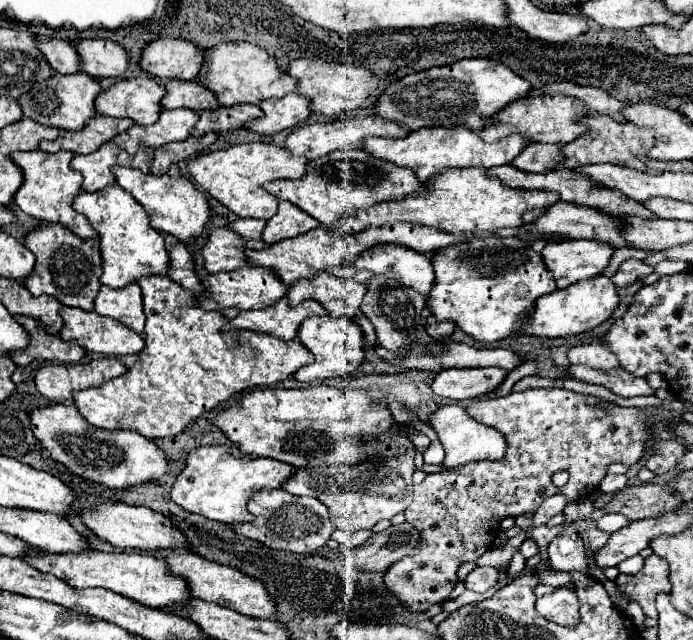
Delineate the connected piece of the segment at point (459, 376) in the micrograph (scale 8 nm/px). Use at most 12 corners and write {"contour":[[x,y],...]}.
{"contour":[[502,367],[446,369],[432,391],[476,399],[502,385]]}

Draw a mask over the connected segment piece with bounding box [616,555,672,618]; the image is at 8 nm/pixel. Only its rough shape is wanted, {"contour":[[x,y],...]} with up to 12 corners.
{"contour":[[650,555],[636,575],[618,575],[616,585],[658,618],[656,597],[670,593],[670,569]]}

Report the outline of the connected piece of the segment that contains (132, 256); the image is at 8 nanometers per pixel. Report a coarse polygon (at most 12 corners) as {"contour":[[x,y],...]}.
{"contour":[[120,185],[74,209],[100,235],[102,285],[166,275],[164,235]]}

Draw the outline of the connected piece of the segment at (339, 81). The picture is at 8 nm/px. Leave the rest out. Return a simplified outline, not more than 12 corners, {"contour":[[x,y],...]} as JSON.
{"contour":[[294,59],[288,73],[312,111],[364,105],[380,77],[348,63]]}

